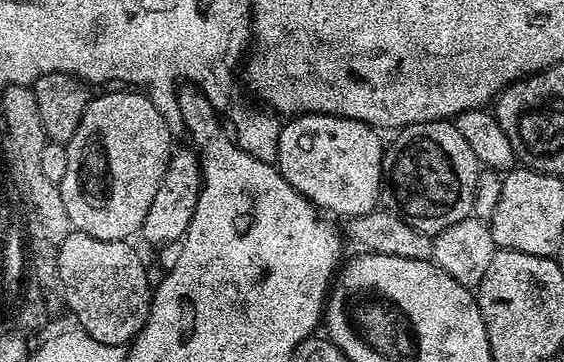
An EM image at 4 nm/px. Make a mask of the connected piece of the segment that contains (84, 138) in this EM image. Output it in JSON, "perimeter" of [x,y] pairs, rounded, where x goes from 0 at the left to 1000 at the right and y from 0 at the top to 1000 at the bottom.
{"perimeter":[[[188,246],[183,251],[188,251],[183,262],[168,260],[161,271],[160,287],[149,301],[149,323],[142,323],[142,345],[135,356],[135,367],[124,381],[122,395],[115,398],[121,423],[121,467],[113,478],[113,500],[106,514],[113,544],[113,577],[121,577],[121,599],[129,635],[147,638],[156,644],[156,655],[170,655],[184,666],[206,666],[207,660],[223,666],[232,657],[229,649],[243,652],[250,641],[255,599],[262,599],[262,577],[270,577],[270,544],[277,544],[277,522],[284,522],[284,500],[291,489],[296,456],[301,450],[305,365],[300,345],[291,334],[284,301],[277,301],[277,290],[270,290],[266,265],[250,249]]]}

